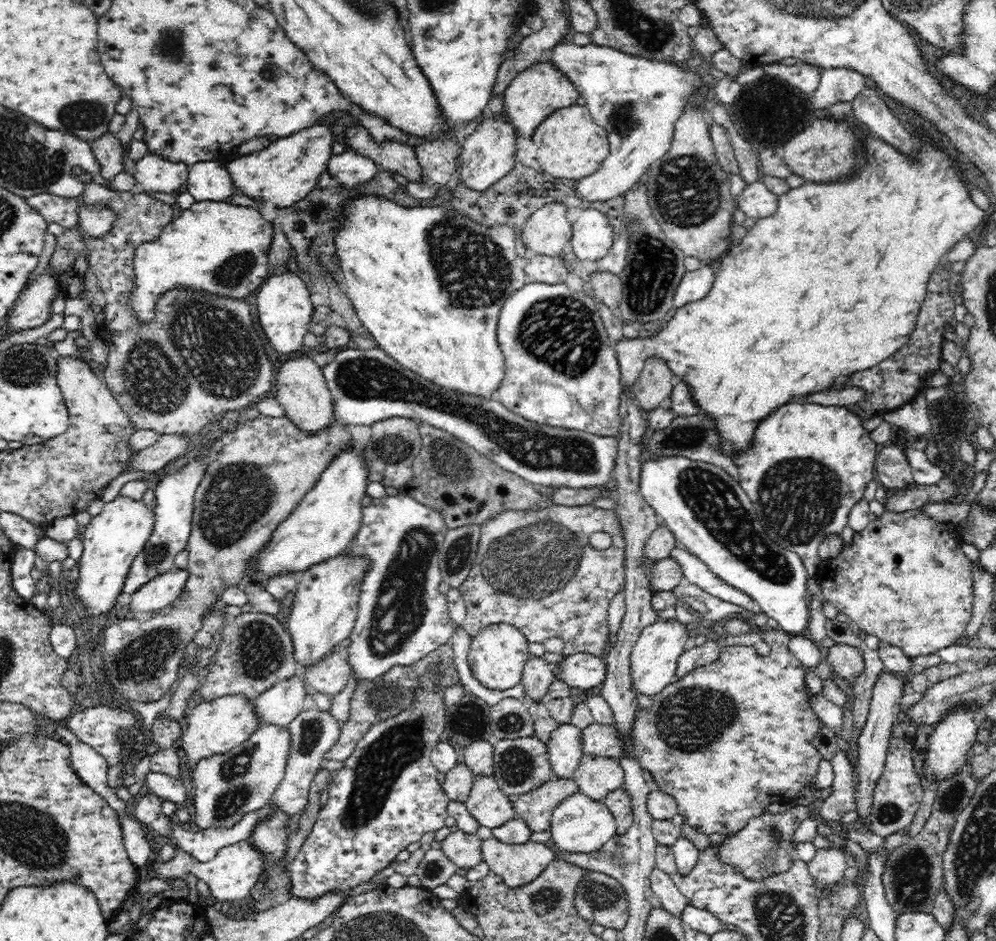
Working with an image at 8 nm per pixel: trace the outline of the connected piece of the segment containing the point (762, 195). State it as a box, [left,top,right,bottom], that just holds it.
[736,182,779,219]

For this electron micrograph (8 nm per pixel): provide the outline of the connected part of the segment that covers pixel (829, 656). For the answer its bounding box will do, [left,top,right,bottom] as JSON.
[824,644,865,685]

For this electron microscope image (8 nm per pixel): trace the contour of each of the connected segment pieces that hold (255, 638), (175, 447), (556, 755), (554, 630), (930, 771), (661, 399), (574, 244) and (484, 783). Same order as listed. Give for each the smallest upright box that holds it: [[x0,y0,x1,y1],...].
[[194,613,301,701],[124,435,192,473],[547,722,583,778],[459,504,626,656],[926,708,978,782],[632,356,676,412],[569,208,613,261],[465,775,517,828]]

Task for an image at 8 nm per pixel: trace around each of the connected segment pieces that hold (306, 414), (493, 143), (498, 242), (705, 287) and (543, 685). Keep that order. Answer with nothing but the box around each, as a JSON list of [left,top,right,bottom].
[[276,352,334,432],[460,112,516,192],[334,194,529,399],[673,264,715,308],[521,656,555,701]]

